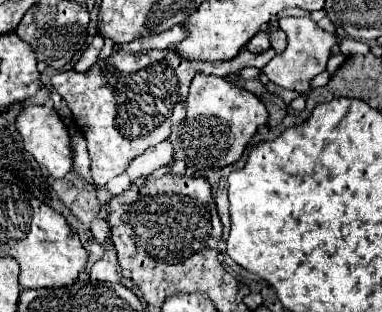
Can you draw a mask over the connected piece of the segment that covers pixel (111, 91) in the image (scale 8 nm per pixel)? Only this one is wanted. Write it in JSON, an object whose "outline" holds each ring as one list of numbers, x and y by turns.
{"outline":[[270,47,264,53,248,53,240,51,234,61,194,61,178,55,174,49,154,49,154,51,144,51,144,53,128,53,122,49,116,49,108,59,98,59,86,73,74,73,74,71,60,71,58,75,52,77,52,87,60,93,60,97,68,103,68,107,74,113,74,119,78,127,82,129,86,141,88,141,88,153,90,153,90,173,96,185,106,185,112,177,124,173,140,153,144,153,148,147,158,145,160,141,166,141,172,133,172,125,184,119,186,113,186,97,190,89,190,81,198,71,204,73,218,73,218,71,228,71,228,73,218,73,218,75,230,75,238,73,244,67,256,67,264,69,266,63,276,55,276,51]]}

